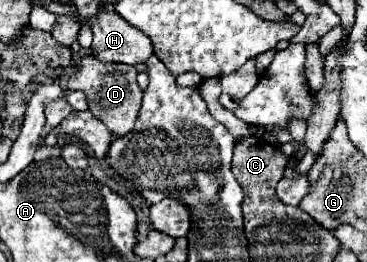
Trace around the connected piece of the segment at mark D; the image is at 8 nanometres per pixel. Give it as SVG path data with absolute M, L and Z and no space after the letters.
M85 55L77 71L71 75L69 89L83 91L87 95L89 111L97 119L101 119L115 137L123 137L133 129L137 113L141 109L141 97L143 97L143 91L137 85L135 67L123 65L123 63L103 63L95 55Z

